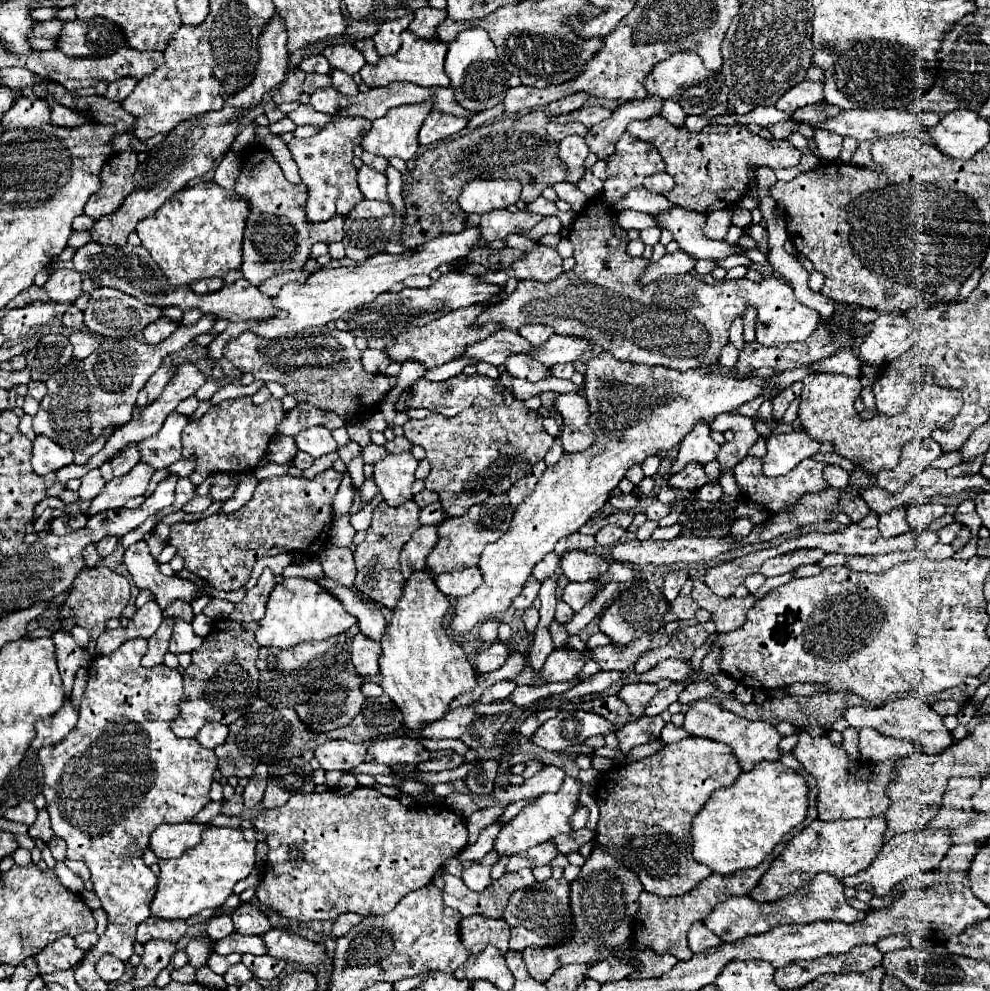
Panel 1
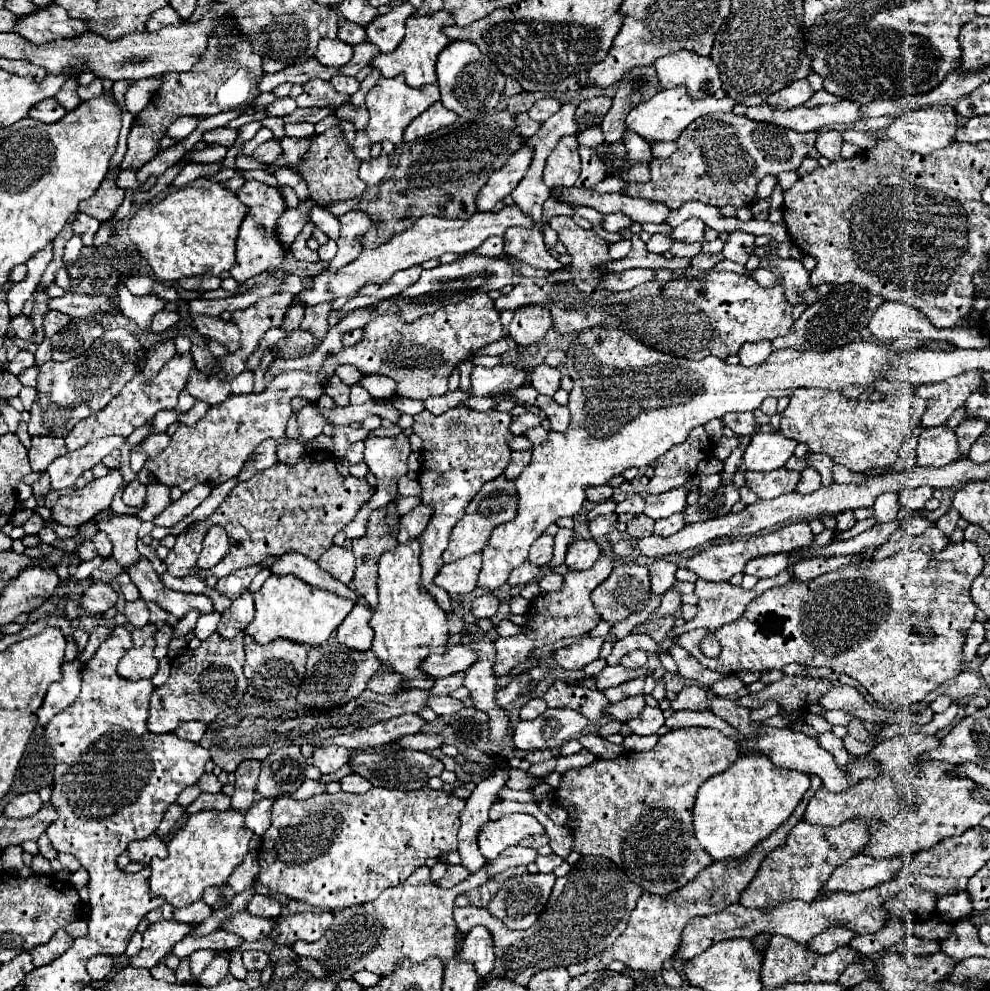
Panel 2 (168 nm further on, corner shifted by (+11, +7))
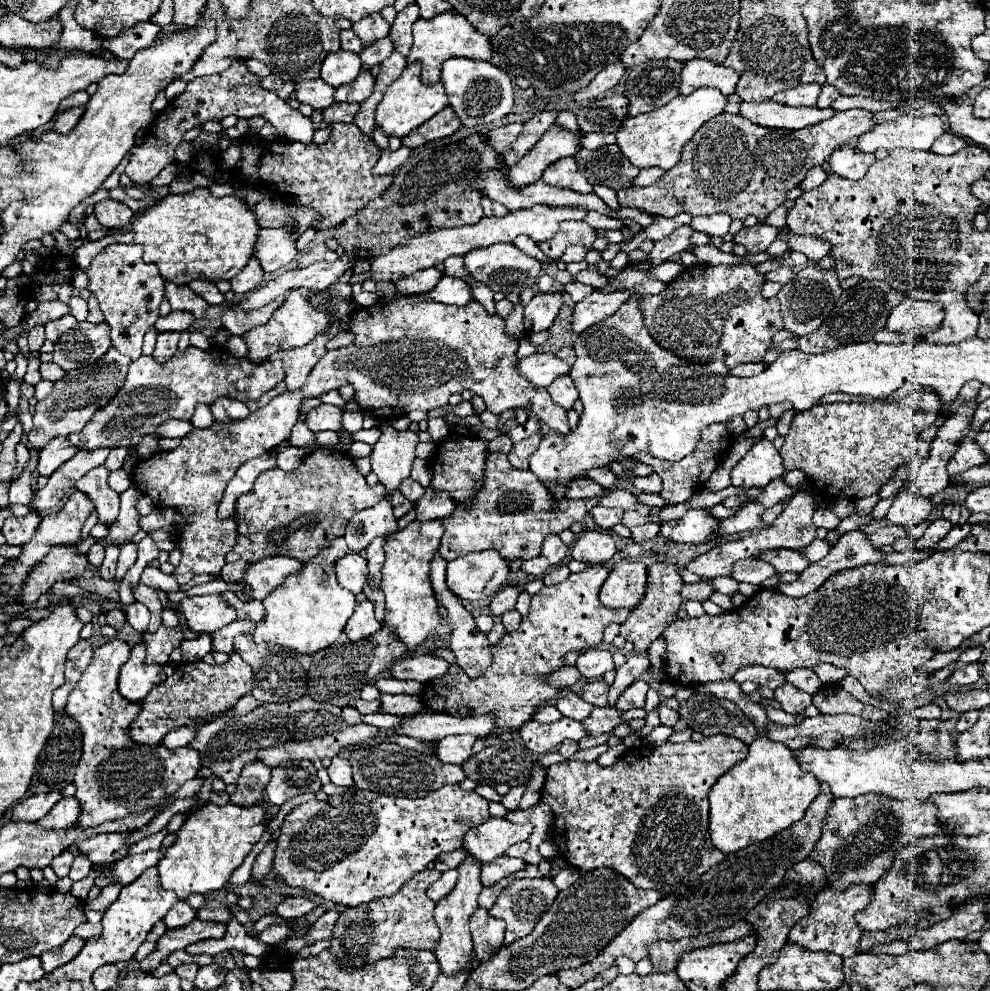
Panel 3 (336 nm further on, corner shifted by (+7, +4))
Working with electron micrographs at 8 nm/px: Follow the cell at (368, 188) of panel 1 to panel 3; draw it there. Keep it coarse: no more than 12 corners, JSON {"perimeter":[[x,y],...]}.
{"perimeter":[[411,148],[383,150],[371,168],[375,176],[393,174],[411,154]]}

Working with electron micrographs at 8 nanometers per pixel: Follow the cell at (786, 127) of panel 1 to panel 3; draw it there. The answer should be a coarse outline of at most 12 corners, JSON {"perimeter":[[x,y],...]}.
{"perimeter":[[773,100],[743,102],[741,114],[759,126],[799,130],[837,110],[791,108]]}

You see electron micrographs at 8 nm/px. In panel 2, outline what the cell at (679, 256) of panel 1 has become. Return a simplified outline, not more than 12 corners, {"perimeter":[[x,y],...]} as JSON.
{"perimeter":[[629,269],[603,277],[603,289],[629,291],[655,277],[653,269]]}

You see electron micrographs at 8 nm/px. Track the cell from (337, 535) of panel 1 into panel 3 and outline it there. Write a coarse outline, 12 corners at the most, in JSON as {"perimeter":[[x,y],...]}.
{"perimeter":[[337,538],[265,600],[255,642],[331,646],[357,600],[335,578]]}

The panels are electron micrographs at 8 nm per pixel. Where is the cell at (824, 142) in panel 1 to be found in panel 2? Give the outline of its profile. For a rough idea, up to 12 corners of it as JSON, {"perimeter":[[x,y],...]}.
{"perimeter":[[821,131],[817,151],[829,161],[843,159],[843,133]]}

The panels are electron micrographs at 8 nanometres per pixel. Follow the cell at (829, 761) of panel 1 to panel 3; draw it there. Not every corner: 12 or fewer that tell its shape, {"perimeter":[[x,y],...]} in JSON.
{"perimeter":[[835,800],[811,858],[875,884],[899,848],[949,834],[933,802]]}

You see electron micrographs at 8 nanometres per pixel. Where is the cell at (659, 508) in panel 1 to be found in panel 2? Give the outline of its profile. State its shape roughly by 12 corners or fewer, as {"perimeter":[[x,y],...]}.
{"perimeter":[[641,495],[619,501],[615,513],[643,513],[645,501]]}

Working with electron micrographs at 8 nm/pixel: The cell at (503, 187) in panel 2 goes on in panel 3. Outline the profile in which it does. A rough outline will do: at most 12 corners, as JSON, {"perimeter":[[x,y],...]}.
{"perimeter":[[553,124],[527,156],[507,168],[507,184],[523,188],[563,156],[575,156],[579,140]]}

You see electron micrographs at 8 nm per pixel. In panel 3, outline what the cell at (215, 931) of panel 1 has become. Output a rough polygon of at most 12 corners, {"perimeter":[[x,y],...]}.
{"perimeter":[[187,902],[167,912],[167,928],[181,928],[197,918]]}

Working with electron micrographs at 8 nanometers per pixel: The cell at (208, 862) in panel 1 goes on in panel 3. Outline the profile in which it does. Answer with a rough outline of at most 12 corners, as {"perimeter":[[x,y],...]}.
{"perimeter":[[207,802],[159,860],[181,902],[225,888],[265,832],[261,806]]}

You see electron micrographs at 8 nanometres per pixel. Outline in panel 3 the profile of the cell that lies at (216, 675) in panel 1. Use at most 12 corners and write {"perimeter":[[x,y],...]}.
{"perimeter":[[183,662],[143,700],[139,744],[207,722],[251,692],[251,666]]}

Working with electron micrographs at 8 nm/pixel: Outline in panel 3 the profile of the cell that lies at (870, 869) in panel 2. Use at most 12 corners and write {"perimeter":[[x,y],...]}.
{"perimeter":[[873,886],[821,890],[789,942],[807,950],[857,954],[857,910]]}

